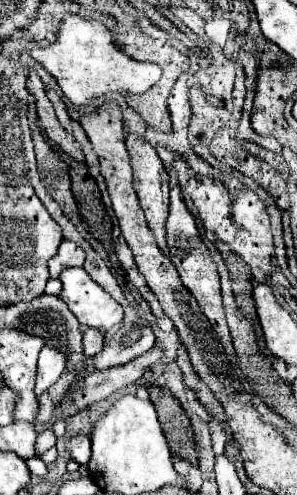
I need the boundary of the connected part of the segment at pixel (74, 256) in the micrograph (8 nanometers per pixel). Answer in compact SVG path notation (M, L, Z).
M62 240L58 254L50 260L50 278L58 280L66 268L74 268L82 264L84 264L84 250L80 250L80 246L76 246L70 240Z

